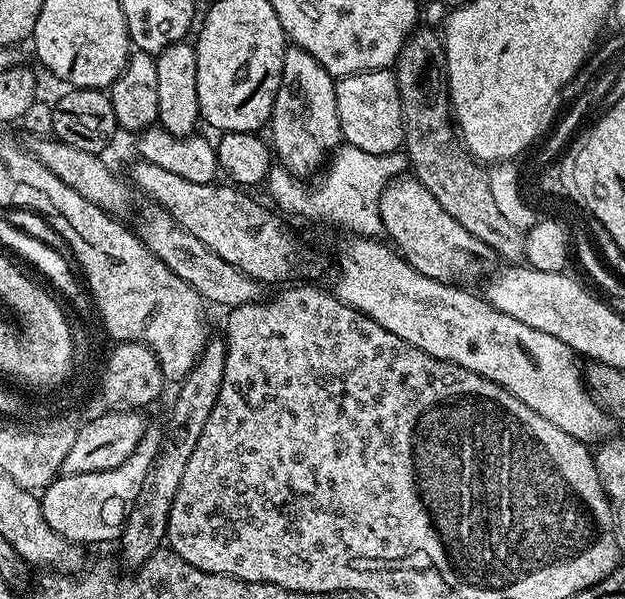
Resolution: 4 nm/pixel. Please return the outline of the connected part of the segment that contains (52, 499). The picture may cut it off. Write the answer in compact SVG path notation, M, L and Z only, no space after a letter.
M147 431L140 439L136 451L120 463L120 467L112 467L108 471L92 471L91 473L71 473L58 475L41 494L42 514L52 531L67 537L71 543L82 541L106 541L121 530L127 515L132 511L132 503L136 503L136 495L140 495L140 487L144 487L144 475L152 467L158 454L159 434Z

